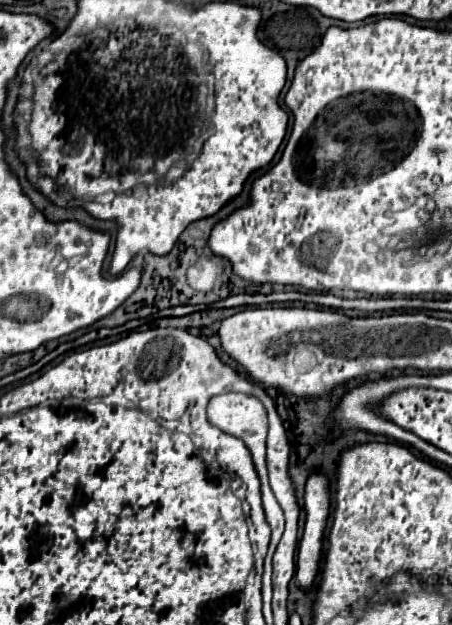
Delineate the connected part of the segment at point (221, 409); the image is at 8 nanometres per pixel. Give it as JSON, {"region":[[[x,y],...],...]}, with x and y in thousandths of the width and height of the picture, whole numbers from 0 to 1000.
{"region":[[[498,629],[462,642],[458,667],[471,680],[542,706],[564,744],[586,741],[591,658],[569,635],[538,629]]]}

